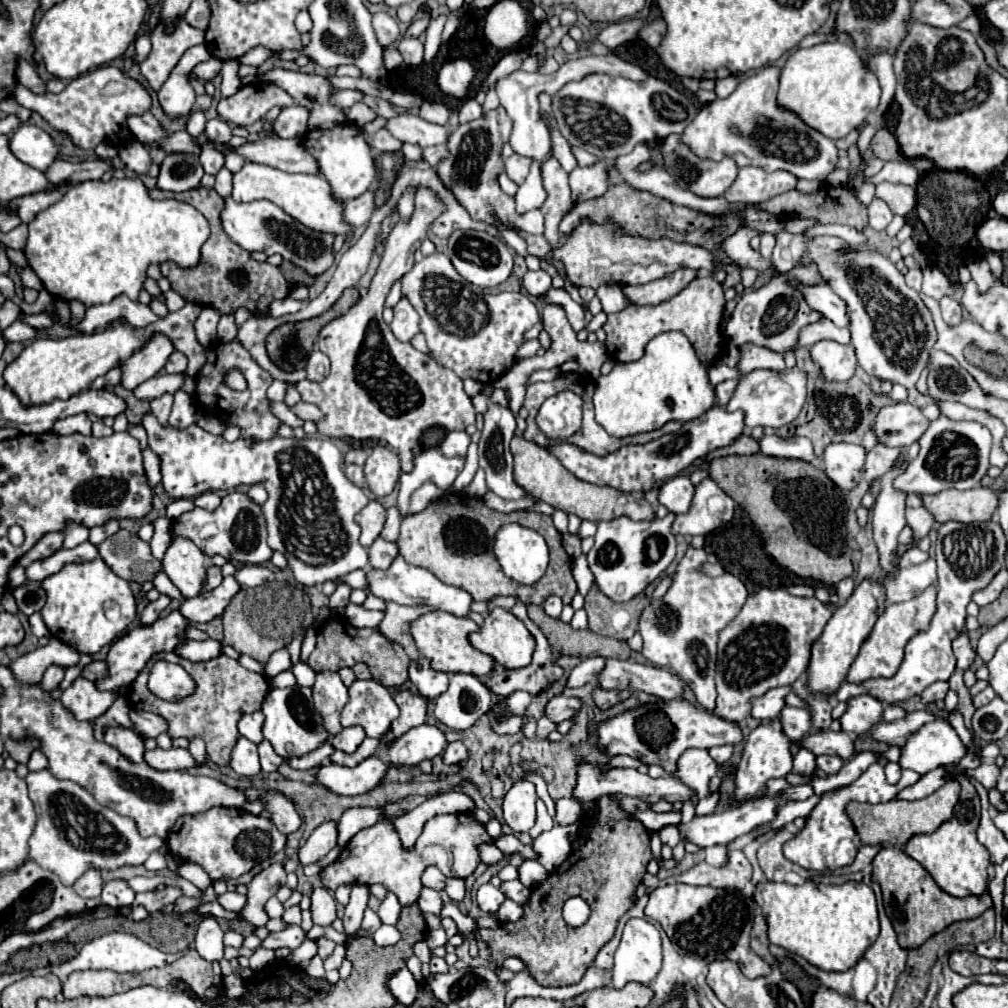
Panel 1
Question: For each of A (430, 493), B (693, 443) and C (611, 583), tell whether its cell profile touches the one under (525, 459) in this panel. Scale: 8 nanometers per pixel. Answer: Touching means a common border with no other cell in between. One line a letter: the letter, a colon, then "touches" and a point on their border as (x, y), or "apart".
A: apart
B: touches (590, 481)
C: touches (627, 517)

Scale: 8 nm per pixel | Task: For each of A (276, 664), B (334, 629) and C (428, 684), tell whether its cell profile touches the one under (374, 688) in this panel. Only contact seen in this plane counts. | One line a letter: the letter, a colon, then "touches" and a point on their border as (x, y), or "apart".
A: apart
B: touches (381, 683)
C: apart

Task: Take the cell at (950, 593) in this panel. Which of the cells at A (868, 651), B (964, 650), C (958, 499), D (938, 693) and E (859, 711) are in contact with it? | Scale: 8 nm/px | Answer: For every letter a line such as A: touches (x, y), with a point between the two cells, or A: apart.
A: touches (904, 647)
B: touches (952, 648)
C: touches (955, 521)
D: touches (932, 683)
E: touches (866, 694)

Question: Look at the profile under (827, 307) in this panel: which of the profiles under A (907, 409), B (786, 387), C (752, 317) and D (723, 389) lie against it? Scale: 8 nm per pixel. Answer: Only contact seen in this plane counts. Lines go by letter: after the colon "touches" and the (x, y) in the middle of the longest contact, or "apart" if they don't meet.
A: apart
B: apart
C: touches (805, 296)
D: apart

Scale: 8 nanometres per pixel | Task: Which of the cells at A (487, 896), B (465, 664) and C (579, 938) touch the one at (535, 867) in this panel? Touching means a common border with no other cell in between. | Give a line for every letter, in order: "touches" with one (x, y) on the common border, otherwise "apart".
A: apart
B: apart
C: touches (541, 882)

